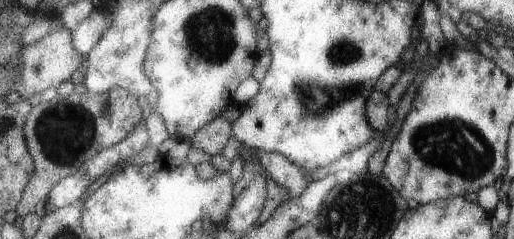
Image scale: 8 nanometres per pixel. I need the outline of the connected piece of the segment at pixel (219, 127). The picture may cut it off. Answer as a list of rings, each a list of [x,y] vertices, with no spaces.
[[[222,117],[215,118],[203,126],[189,141],[188,146],[205,152],[211,157],[227,153],[226,146],[232,138],[233,124]]]

